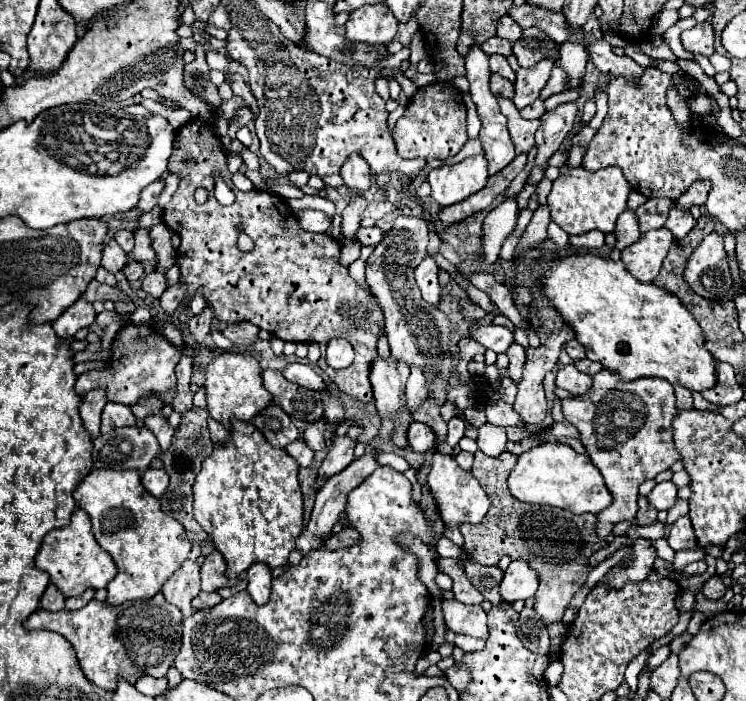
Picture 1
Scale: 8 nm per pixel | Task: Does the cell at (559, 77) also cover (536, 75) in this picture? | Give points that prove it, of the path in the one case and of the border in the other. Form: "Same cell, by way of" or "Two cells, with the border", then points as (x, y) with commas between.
Two cells, with the border (539, 99), (541, 92), (545, 89), (545, 86), (547, 85), (549, 78), (551, 77), (552, 69), (554, 68), (554, 65), (556, 63)

